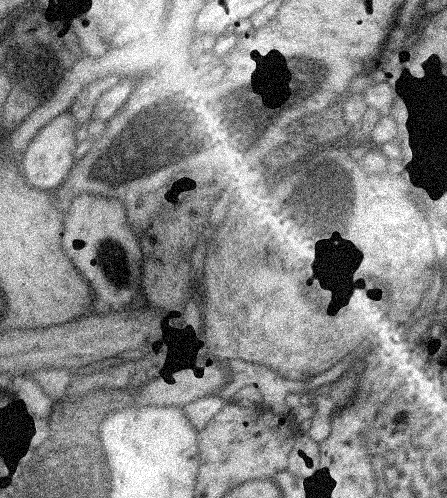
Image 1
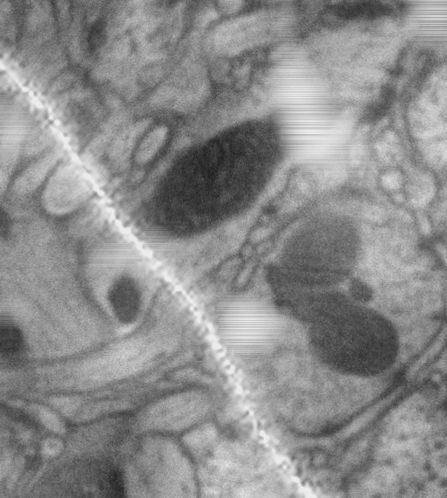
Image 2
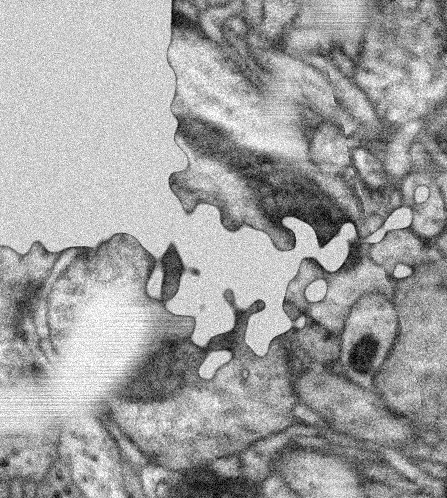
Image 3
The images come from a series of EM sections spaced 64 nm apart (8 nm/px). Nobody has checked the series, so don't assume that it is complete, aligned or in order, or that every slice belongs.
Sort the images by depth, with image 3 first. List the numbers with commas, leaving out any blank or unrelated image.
3, 2, 1

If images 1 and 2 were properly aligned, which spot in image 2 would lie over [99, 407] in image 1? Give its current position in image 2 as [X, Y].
[108, 429]

